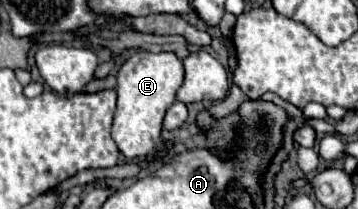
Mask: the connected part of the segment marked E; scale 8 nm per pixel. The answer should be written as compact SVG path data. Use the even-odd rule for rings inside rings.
M137 51L117 73L117 111L113 121L113 139L125 157L147 157L161 139L165 111L173 105L175 93L183 83L183 61L173 51L149 53Z

